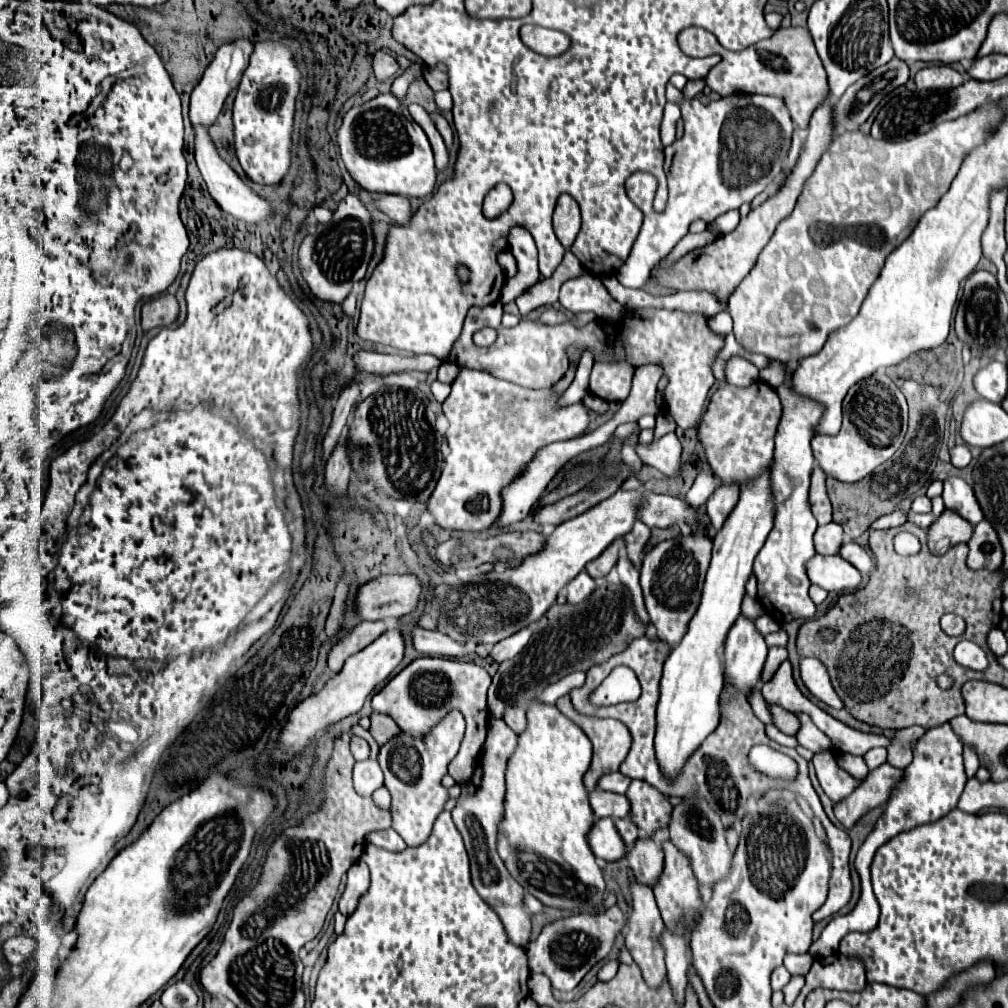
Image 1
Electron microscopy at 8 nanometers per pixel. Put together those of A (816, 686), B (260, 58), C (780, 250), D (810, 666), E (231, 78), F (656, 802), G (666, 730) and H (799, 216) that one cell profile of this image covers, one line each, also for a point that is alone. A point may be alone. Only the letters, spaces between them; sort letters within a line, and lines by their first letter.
A D
B
C H
E
F
G

